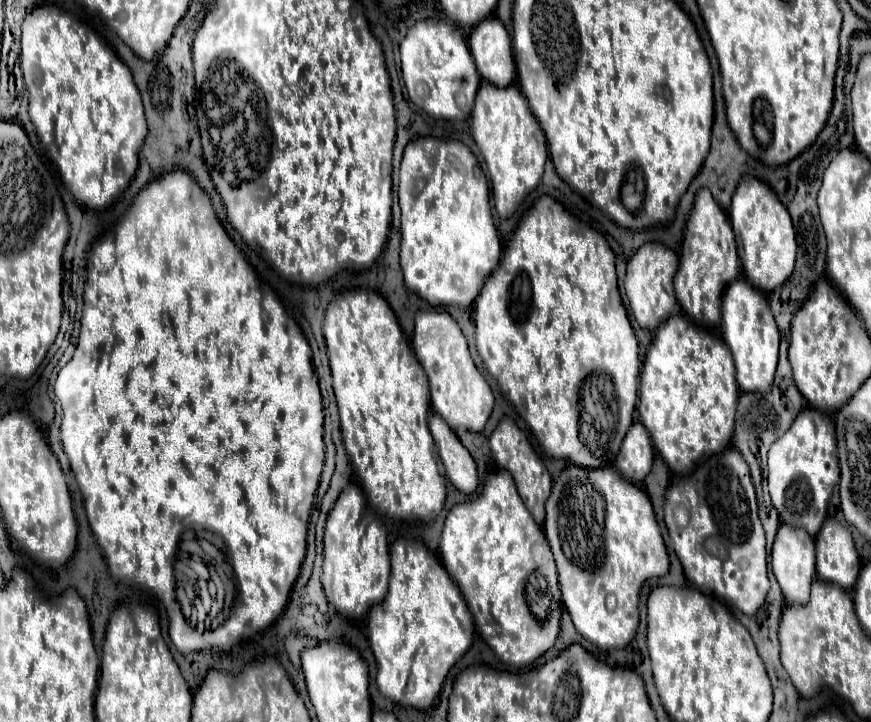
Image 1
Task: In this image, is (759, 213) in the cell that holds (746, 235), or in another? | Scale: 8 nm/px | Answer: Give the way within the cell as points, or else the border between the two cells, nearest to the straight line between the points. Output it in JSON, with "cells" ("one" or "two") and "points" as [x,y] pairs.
{"cells":"one","points":[[749,235]]}

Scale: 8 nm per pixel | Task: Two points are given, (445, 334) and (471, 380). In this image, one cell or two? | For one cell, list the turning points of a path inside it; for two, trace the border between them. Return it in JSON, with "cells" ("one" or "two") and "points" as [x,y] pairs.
{"cells":"one","points":[[461,354]]}

